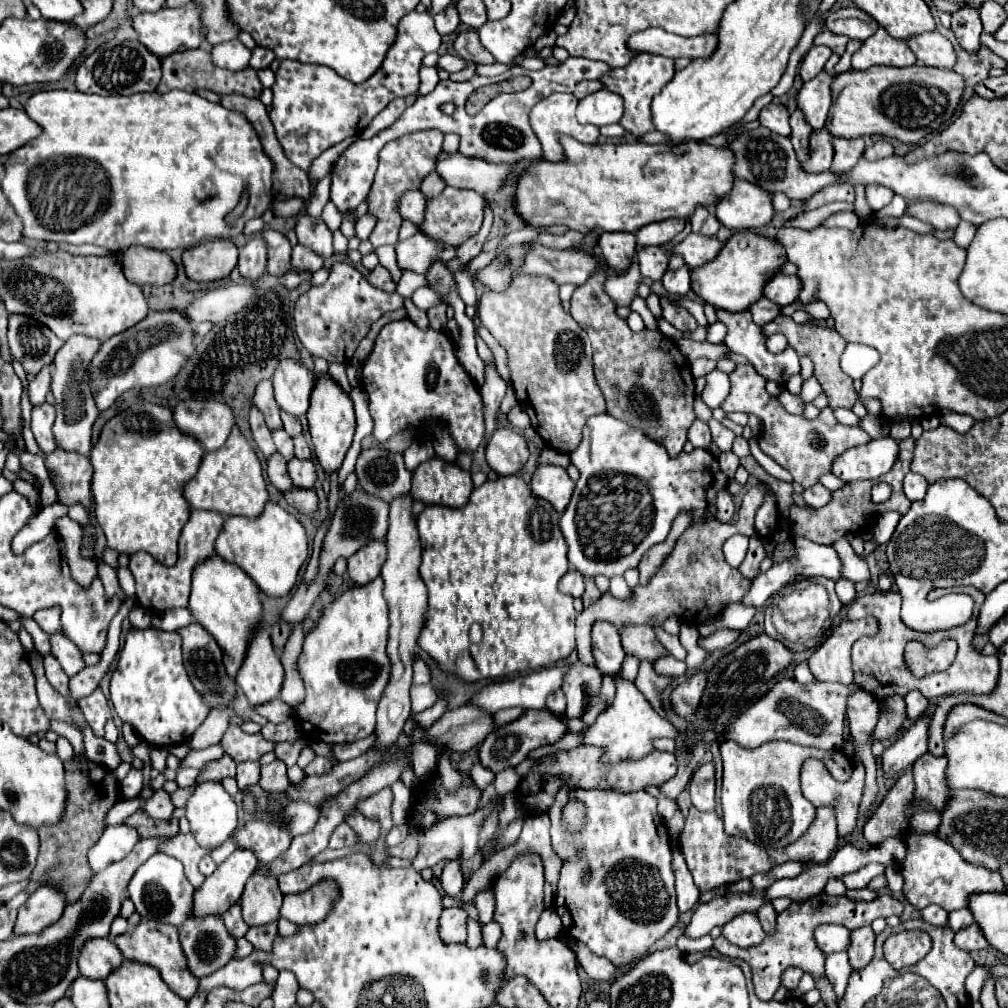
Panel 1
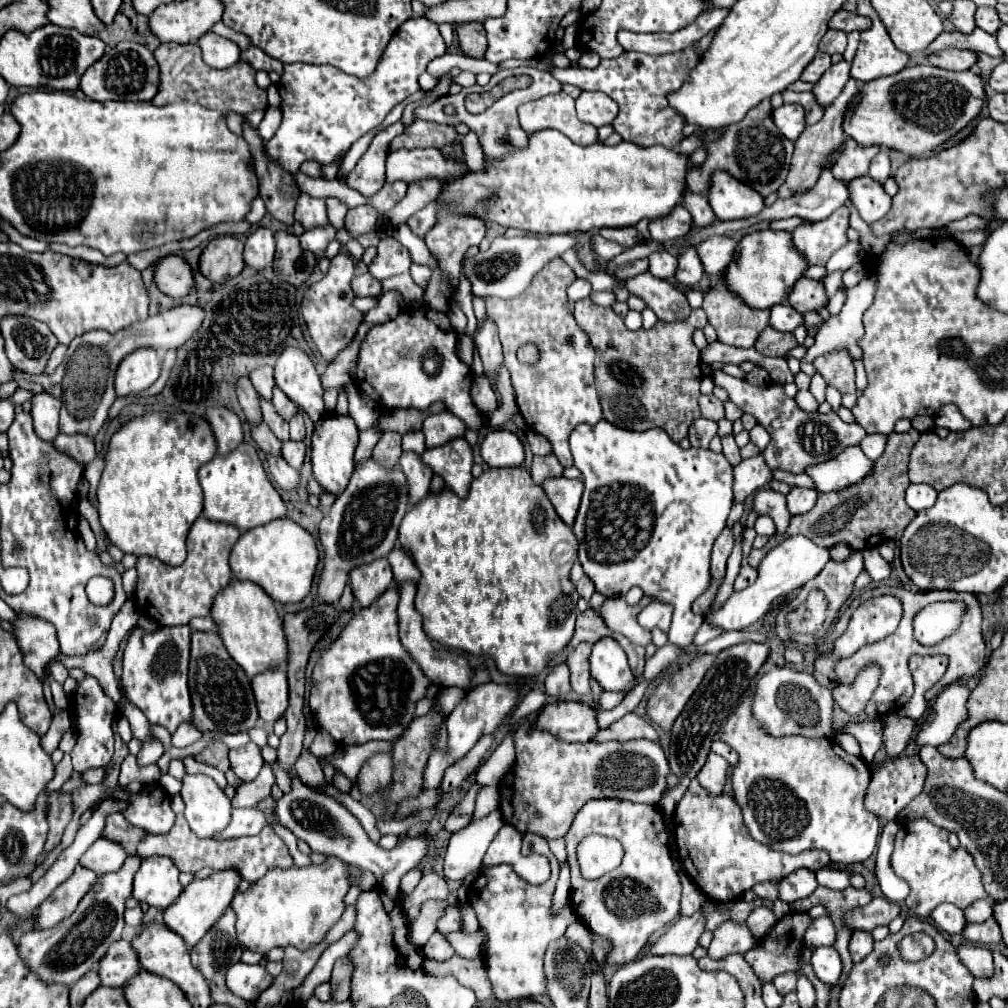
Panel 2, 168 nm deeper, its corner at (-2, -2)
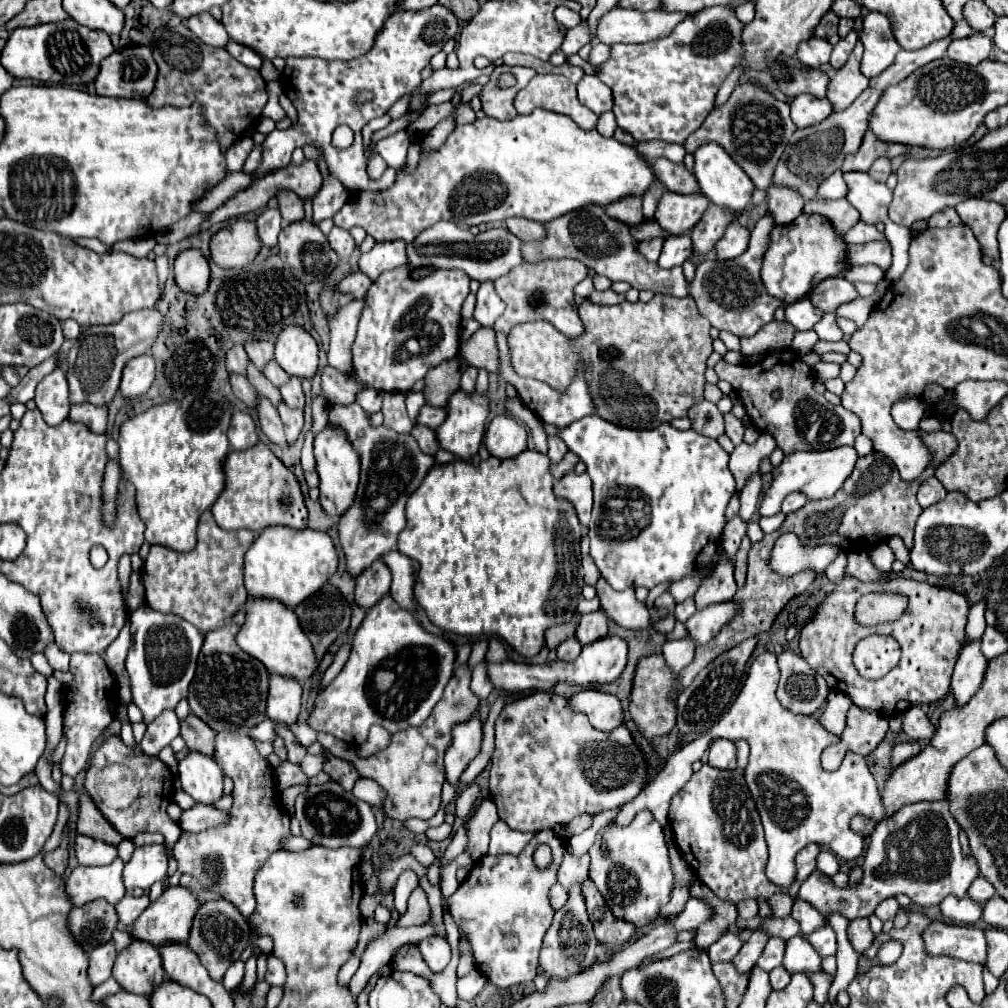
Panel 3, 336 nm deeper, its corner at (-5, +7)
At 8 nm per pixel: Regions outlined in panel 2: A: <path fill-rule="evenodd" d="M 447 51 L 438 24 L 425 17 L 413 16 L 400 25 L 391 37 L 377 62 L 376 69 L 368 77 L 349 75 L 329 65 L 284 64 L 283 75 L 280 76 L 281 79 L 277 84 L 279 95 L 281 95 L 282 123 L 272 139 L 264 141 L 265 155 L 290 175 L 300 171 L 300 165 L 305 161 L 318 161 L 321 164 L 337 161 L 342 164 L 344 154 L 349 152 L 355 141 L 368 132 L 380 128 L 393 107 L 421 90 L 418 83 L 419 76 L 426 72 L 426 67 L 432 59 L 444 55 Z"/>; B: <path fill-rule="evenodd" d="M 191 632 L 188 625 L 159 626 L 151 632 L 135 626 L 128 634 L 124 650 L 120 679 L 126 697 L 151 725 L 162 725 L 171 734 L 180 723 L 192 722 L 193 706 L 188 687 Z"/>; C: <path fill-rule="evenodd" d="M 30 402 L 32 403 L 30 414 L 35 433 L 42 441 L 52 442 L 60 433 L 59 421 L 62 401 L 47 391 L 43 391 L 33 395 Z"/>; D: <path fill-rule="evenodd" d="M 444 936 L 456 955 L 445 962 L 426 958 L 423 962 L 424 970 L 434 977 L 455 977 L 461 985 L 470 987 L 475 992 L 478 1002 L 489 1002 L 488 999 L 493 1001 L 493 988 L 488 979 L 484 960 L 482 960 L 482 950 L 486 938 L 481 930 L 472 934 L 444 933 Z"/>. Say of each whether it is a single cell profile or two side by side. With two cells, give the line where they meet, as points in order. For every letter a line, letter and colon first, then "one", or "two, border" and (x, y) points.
A: one
B: one
C: one
D: two, border (456, 955), (459, 954), (467, 958), (481, 958)

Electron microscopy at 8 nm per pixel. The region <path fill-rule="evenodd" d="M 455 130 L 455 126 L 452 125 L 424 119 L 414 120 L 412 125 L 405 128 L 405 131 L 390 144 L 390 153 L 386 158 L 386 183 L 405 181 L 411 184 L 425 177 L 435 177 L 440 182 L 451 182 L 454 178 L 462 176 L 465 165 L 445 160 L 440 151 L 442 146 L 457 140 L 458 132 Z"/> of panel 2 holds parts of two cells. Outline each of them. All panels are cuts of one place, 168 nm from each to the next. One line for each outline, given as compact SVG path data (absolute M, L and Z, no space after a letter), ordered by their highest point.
M416 119L412 125L393 139L390 152L396 149L424 149L435 148L438 150L457 140L458 132L455 126L434 123L424 119Z
M435 148L396 149L386 158L386 183L405 181L411 184L425 177L451 182L462 176L465 169L465 165L445 160Z

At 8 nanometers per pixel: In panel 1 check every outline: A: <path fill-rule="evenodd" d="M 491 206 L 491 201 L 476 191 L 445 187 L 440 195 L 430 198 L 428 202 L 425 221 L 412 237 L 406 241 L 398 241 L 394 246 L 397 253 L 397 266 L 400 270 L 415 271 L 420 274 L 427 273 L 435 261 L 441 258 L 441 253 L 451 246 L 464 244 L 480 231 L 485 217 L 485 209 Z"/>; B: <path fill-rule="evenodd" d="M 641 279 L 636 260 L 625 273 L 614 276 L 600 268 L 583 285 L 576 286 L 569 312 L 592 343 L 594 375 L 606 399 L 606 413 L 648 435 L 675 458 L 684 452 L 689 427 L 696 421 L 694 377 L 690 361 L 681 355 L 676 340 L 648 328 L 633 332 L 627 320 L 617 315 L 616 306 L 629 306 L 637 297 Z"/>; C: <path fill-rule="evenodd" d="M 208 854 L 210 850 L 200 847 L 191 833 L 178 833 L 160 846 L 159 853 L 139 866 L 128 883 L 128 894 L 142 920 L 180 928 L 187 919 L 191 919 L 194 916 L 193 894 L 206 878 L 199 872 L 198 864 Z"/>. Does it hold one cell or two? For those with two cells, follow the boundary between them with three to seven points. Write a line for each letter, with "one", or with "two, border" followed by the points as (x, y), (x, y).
A: two, border (419, 229), (434, 238), (452, 245)
B: two, border (608, 276), (603, 285), (604, 291), (616, 305)
C: two, border (160, 852), (162, 851), (173, 856), (183, 866), (184, 876), (195, 890)

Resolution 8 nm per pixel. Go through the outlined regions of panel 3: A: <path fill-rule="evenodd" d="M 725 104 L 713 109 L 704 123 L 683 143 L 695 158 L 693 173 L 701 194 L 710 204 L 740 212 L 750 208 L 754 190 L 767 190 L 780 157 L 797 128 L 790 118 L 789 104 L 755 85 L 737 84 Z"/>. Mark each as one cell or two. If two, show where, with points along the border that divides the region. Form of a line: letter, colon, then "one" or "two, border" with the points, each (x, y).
A: two, border (692, 152), (704, 143), (717, 143), (756, 188)

